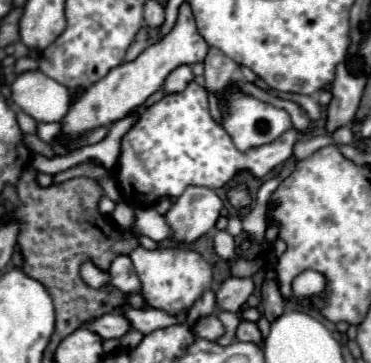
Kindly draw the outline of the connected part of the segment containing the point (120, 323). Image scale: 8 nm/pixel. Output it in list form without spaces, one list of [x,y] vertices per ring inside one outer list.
[[[113,312],[111,316],[101,316],[99,320],[95,320],[91,324],[85,324],[85,326],[89,326],[89,330],[97,332],[105,340],[123,338],[127,332],[133,330],[131,322],[121,312]]]

